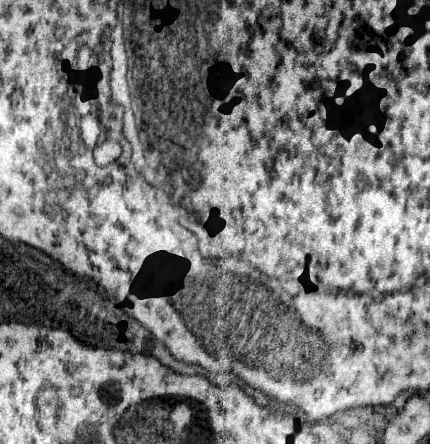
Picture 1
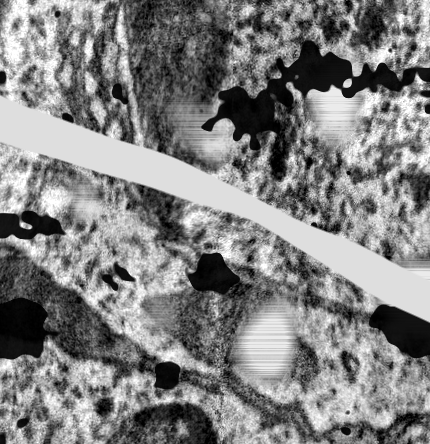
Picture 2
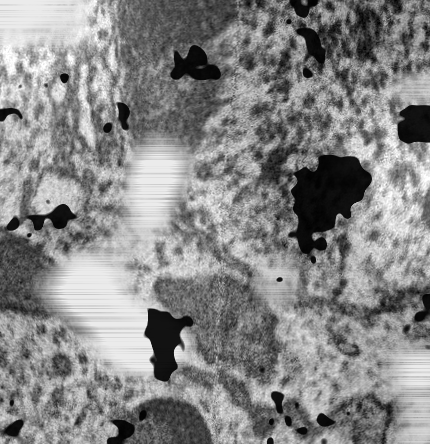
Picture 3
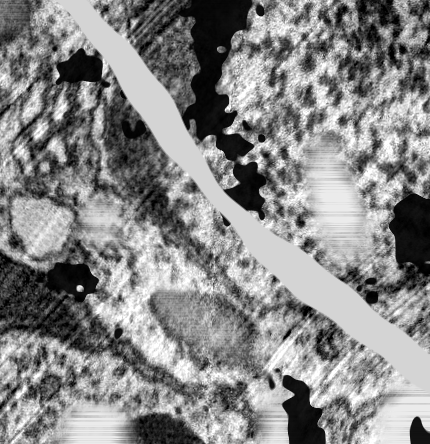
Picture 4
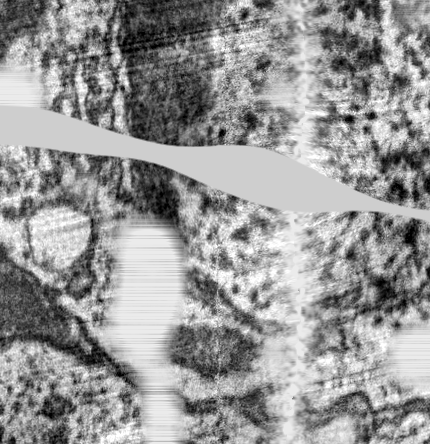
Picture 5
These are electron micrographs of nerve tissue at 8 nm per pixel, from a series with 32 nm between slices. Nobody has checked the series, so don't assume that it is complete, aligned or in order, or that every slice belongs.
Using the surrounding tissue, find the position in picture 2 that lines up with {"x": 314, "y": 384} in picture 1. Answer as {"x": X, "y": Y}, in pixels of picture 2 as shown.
{"x": 313, "y": 397}

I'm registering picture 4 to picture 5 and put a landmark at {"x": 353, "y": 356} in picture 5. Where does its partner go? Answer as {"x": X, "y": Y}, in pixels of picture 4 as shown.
{"x": 339, "y": 359}

